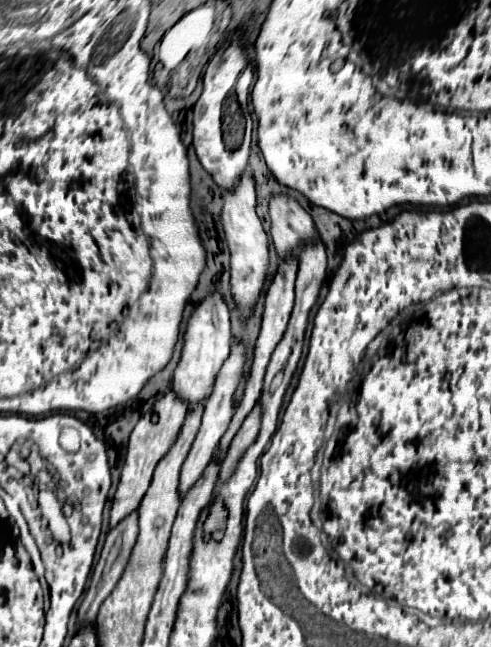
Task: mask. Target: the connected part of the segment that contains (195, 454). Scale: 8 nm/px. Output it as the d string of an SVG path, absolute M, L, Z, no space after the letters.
M233 342L227 360L223 362L221 370L217 372L213 392L211 392L211 396L207 398L199 434L197 434L193 446L191 446L191 452L189 452L187 460L183 462L181 480L179 480L179 490L181 490L181 494L187 492L187 490L195 484L195 480L201 476L201 472L205 470L205 466L211 462L211 458L213 458L213 454L215 454L215 450L217 450L217 446L219 446L221 436L227 432L227 428L229 428L229 424L231 424L231 416L235 414L235 400L233 400L233 398L235 398L235 390L237 390L237 386L239 386L239 380L241 380L241 376L243 376L245 360L247 360L247 350L245 350L243 342Z

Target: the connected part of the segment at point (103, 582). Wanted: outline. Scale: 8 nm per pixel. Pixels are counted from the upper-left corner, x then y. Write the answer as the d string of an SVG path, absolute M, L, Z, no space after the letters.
M137 510L131 512L131 516L125 516L115 528L109 530L107 540L105 540L105 546L103 546L103 552L101 552L101 558L99 558L95 570L93 570L89 588L87 588L87 592L83 596L83 602L81 602L79 610L77 610L77 630L83 628L83 626L89 626L91 622L95 622L95 616L97 616L99 606L103 604L103 600L111 594L111 590L115 588L115 584L123 576L123 568L129 562L129 556L131 556L133 544L137 540L137 534L139 534L139 516L137 516Z

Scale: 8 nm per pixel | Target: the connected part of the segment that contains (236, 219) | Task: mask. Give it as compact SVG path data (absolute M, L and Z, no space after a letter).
M243 172L237 186L233 190L223 192L223 210L221 222L225 230L225 240L231 254L231 294L243 310L247 318L251 314L251 306L257 302L259 292L265 284L265 272L269 266L269 248L267 248L267 234L261 226L259 216L255 214L255 180L251 172Z

